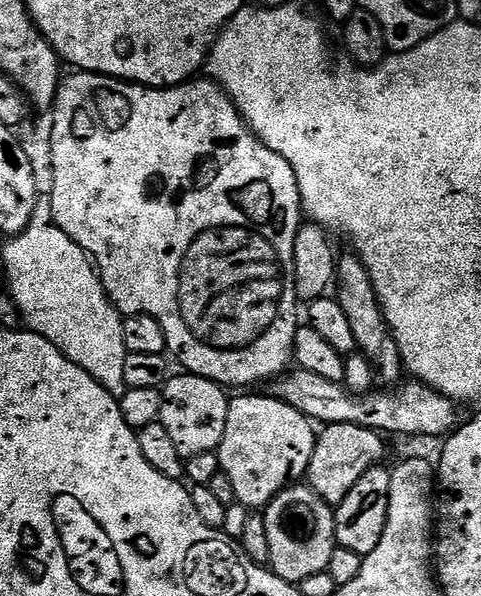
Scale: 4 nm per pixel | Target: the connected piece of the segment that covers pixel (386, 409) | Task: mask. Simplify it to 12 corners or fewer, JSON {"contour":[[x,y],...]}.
{"contour":[[295,368],[270,397],[315,424],[450,435],[456,403],[424,382],[353,394]]}

